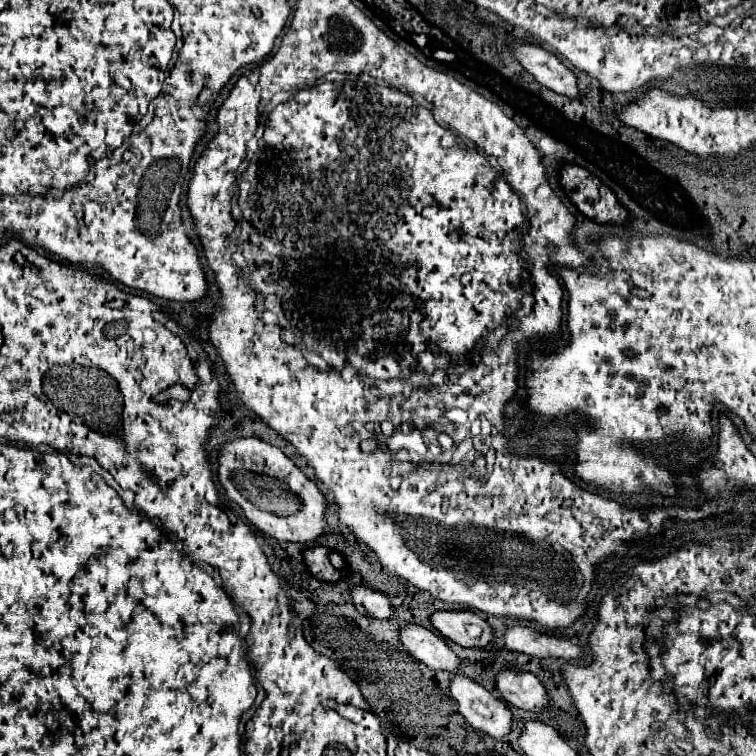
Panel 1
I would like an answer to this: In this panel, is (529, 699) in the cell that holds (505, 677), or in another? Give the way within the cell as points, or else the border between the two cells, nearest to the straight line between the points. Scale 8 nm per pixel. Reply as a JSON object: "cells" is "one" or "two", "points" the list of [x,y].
{"cells":"one","points":[[516,688]]}

